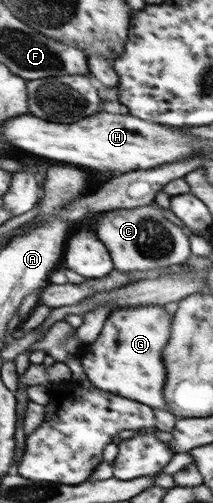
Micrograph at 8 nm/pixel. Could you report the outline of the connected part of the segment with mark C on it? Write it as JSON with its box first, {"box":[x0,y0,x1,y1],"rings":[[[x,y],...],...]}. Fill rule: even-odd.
{"box":[95,202,191,272],"rings":[[[156,202],[138,206],[137,208],[120,208],[119,210],[110,210],[103,212],[95,227],[98,239],[108,248],[110,257],[112,258],[114,269],[119,272],[137,272],[141,270],[151,270],[152,268],[165,268],[175,264],[184,264],[191,256],[190,237],[188,237],[181,229],[169,221],[163,213],[167,208],[163,208]]]}

